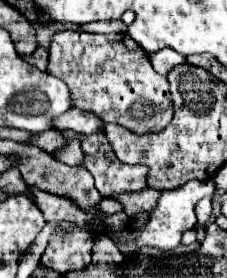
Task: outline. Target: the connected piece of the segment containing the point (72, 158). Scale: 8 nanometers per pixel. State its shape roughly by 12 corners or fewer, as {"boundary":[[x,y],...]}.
{"boundary":[[78,139],[70,141],[54,159],[70,167],[82,167]]}

